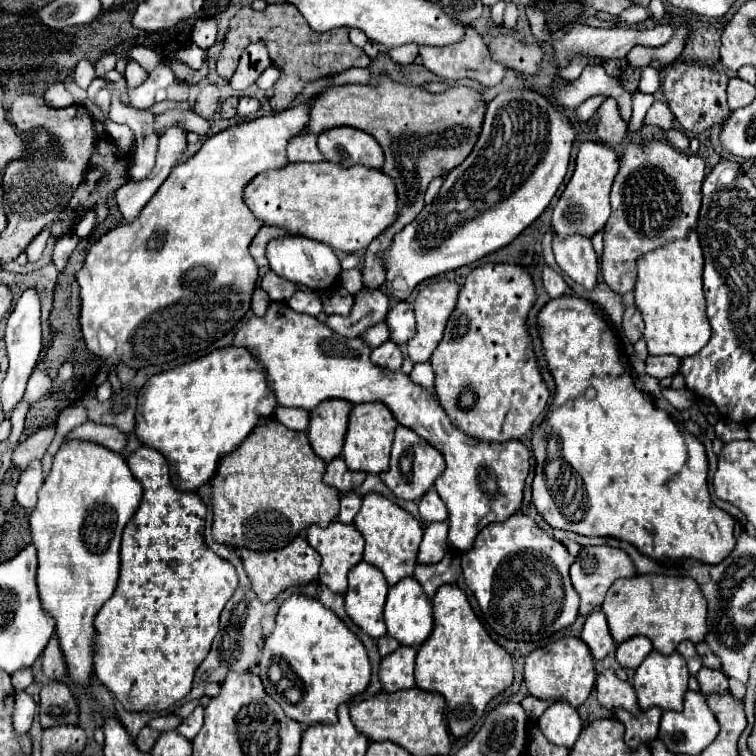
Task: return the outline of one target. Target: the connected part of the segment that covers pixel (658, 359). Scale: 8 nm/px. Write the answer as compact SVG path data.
M648 356L646 358L646 374L662 380L670 374L676 374L680 366L680 358L676 356Z

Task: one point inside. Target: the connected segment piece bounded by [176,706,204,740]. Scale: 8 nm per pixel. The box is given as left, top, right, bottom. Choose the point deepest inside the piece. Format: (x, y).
(189, 728)

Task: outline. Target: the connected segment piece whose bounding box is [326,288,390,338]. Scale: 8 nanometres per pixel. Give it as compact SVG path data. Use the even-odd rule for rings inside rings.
M360 290L354 300L354 308L348 318L344 316L328 316L326 326L346 338L360 336L366 328L378 324L384 320L384 314L388 312L390 298L382 290Z

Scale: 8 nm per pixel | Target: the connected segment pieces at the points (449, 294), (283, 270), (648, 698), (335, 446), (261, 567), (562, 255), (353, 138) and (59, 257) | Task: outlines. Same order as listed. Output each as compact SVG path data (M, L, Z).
M452 280L430 282L418 292L414 300L418 334L412 342L408 342L408 358L412 362L430 360L442 338L446 322L456 308L458 292L460 288Z
M288 234L288 236L280 236L280 238L270 240L268 246L266 246L266 258L270 262L270 268L278 276L282 276L290 282L302 284L312 292L330 290L332 286L338 284L338 276L342 272L340 260L328 244L324 244L320 240L300 236L300 234Z
M652 650L644 662L636 668L636 674L634 674L634 690L636 690L636 696L638 696L638 702L640 702L640 708L642 710L648 710L648 708L662 708L662 710L682 710L682 700L684 700L684 692L688 690L688 670L686 670L686 662L684 658L674 652L670 656L664 656L656 650Z
M324 400L310 412L308 440L324 462L330 462L342 452L350 410L352 404L346 400Z
M300 536L296 540L292 540L286 548L270 550L270 552L256 552L256 550L242 548L240 556L242 556L242 562L244 562L246 574L252 582L252 590L256 592L256 596L262 602L274 600L288 586L308 584L308 582L314 582L318 578L320 554L316 554L316 550L312 550L312 546L308 546L308 540L300 538Z
M570 234L566 238L554 236L552 240L556 264L568 274L574 282L584 288L594 288L598 282L598 256L594 252L592 240L582 234Z
M352 126L324 130L318 136L318 148L324 154L326 162L334 162L344 168L362 164L380 170L384 164L380 144L370 134L356 130Z
M74 232L64 234L64 236L60 236L60 238L56 240L56 244L54 244L54 252L52 252L52 262L54 262L54 266L56 266L58 272L66 266L70 254L74 252L74 248L78 246L80 241L81 239L78 238Z

